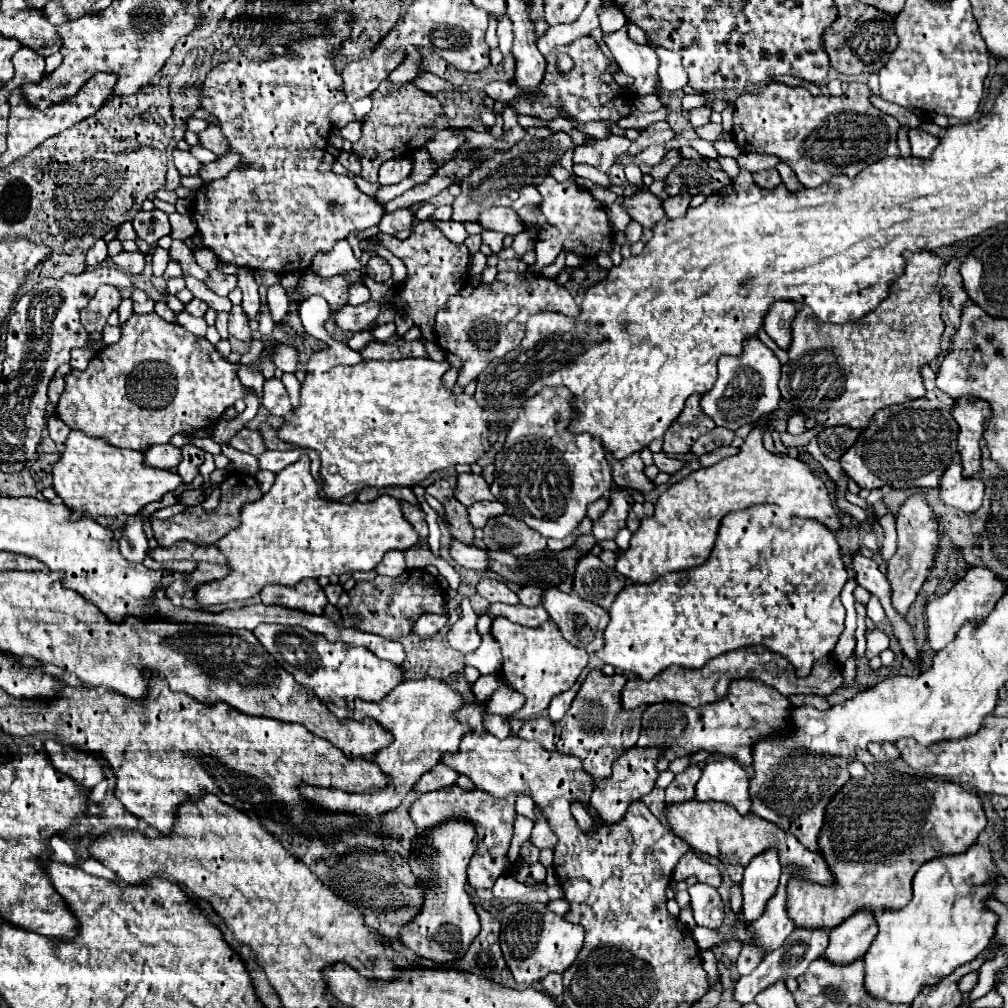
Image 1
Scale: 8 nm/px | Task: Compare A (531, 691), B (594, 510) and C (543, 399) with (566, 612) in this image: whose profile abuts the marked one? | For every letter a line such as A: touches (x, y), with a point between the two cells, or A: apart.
A: touches (567, 639)
B: apart
C: apart

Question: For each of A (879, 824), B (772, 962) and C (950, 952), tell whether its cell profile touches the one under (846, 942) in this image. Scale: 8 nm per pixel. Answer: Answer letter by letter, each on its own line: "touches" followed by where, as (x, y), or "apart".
A: touches (852, 915)
B: touches (825, 945)
C: touches (872, 938)

